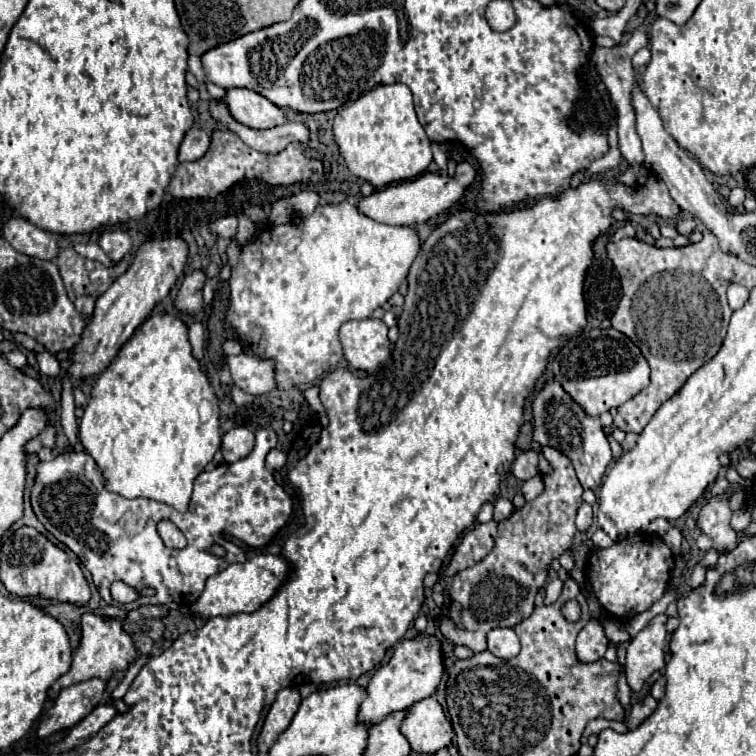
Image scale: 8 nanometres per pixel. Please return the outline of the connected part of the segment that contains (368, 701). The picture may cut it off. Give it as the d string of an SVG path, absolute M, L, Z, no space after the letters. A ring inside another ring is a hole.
M418 635L410 641L402 641L390 661L382 665L366 687L366 699L360 705L358 723L376 725L380 719L392 715L392 711L404 711L410 705L434 695L440 677L442 677L442 657L440 657L440 641L436 637Z

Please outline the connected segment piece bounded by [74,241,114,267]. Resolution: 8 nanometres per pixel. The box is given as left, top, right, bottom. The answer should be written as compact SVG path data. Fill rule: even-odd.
M96 241L78 243L78 245L74 245L74 249L76 249L78 253L82 253L84 257L88 257L88 259L94 259L94 261L104 263L106 267L112 267L112 265L114 265L114 261L112 261L112 259L108 259L108 255L106 255L106 253L100 249L100 245L98 245Z

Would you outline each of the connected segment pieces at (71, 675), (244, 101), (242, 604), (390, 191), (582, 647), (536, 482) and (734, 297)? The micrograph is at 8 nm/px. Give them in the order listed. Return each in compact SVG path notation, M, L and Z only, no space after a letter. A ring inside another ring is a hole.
M88 611L82 615L82 637L80 637L80 645L74 651L74 659L72 659L72 667L66 675L62 675L50 689L48 689L48 697L56 699L58 693L70 685L76 685L80 681L92 679L92 677L100 677L100 679L110 679L116 671L124 671L128 669L128 665L134 661L136 657L136 649L132 639L126 635L126 631L122 629L120 621L114 619L102 619L100 615Z
M228 89L224 103L238 123L252 129L270 129L286 121L280 107L250 89Z
M256 555L248 559L246 563L232 563L224 571L212 575L206 581L204 593L190 605L190 615L196 619L212 619L212 617L228 617L236 613L252 613L260 609L274 593L276 589L286 581L288 577L288 563L280 555Z
M460 163L456 167L456 177L438 175L438 173L424 173L414 181L404 181L398 185L388 185L380 191L374 191L368 197L360 197L354 201L356 209L362 215L386 225L420 225L426 223L430 217L440 215L448 207L452 207L476 179L476 171L470 163Z
M588 621L588 625L578 633L576 639L576 657L582 663L594 663L602 659L608 649L608 639L598 621Z
M536 475L536 477L528 479L528 481L524 481L524 485L522 485L522 495L526 497L526 501L530 501L530 499L538 497L538 495L542 493L542 489L544 489L542 477L540 477L540 475Z
M732 283L728 287L728 303L732 309L740 309L746 303L749 297L749 290L746 287L738 285L738 283Z

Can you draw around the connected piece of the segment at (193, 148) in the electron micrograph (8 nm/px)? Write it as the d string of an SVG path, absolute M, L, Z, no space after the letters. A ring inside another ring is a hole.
M190 129L184 135L184 141L180 145L180 161L196 161L200 157L204 157L204 153L210 147L210 137L206 131L202 129Z

